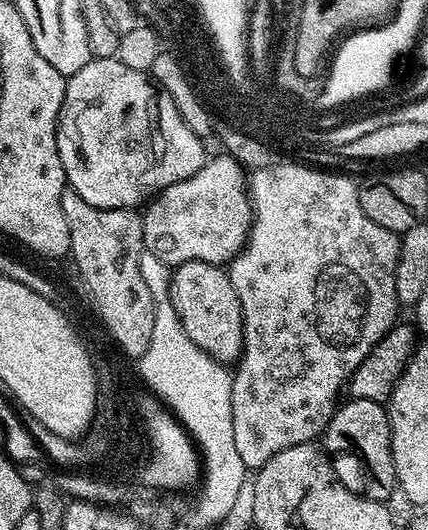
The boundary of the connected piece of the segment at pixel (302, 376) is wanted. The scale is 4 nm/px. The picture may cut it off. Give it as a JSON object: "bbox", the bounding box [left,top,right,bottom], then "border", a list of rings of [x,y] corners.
{"bbox":[228,162,400,470],"border":[[[291,162],[291,163],[285,163],[285,164],[280,164],[280,165],[274,165],[274,166],[268,166],[268,167],[267,167],[267,168],[266,168],[266,169],[258,169],[258,168],[256,168],[256,169],[253,169],[253,171],[251,171],[251,172],[250,172],[250,173],[249,173],[249,176],[248,176],[248,191],[249,191],[249,194],[250,194],[250,202],[251,202],[251,205],[252,205],[252,219],[251,219],[251,221],[250,221],[250,236],[249,236],[249,238],[247,238],[247,239],[246,239],[246,244],[245,244],[245,245],[244,245],[244,247],[242,247],[242,250],[241,250],[241,252],[239,252],[239,253],[238,253],[238,255],[237,255],[237,256],[235,256],[235,257],[234,257],[234,259],[233,259],[233,260],[231,260],[231,261],[230,261],[230,263],[229,263],[229,265],[228,265],[228,271],[229,271],[229,273],[230,273],[230,281],[231,281],[231,282],[232,282],[232,287],[234,287],[234,288],[235,288],[235,289],[236,289],[236,298],[240,298],[240,310],[241,310],[241,311],[242,311],[242,325],[243,325],[243,326],[244,326],[244,342],[243,342],[243,343],[242,343],[242,355],[241,355],[241,356],[239,356],[239,357],[238,357],[238,359],[237,359],[237,361],[236,361],[236,367],[235,367],[235,368],[234,368],[234,369],[233,369],[233,372],[232,372],[232,375],[233,375],[233,377],[234,377],[234,381],[233,381],[233,382],[232,382],[232,438],[233,438],[233,439],[234,439],[234,446],[233,446],[233,449],[232,449],[232,450],[233,450],[233,453],[234,453],[234,454],[235,454],[235,455],[236,455],[236,460],[237,460],[237,463],[238,463],[238,464],[239,464],[239,465],[241,465],[241,467],[242,467],[242,464],[243,464],[243,466],[244,466],[244,467],[246,467],[246,468],[251,468],[251,470],[257,470],[257,469],[260,469],[260,468],[262,468],[262,467],[264,467],[264,465],[265,465],[265,464],[266,464],[266,463],[267,463],[267,462],[268,462],[268,458],[272,458],[272,457],[273,457],[273,456],[275,456],[275,455],[276,455],[276,454],[280,454],[280,450],[288,450],[288,449],[289,449],[289,448],[291,448],[291,447],[292,447],[292,446],[300,446],[300,445],[301,445],[301,444],[308,444],[308,443],[311,443],[311,442],[314,442],[314,441],[317,441],[317,439],[316,439],[316,438],[317,438],[317,436],[318,436],[318,439],[319,439],[319,437],[321,437],[321,436],[322,436],[322,435],[323,435],[323,433],[325,433],[325,430],[326,430],[326,423],[328,423],[328,421],[330,421],[330,419],[331,419],[331,418],[332,418],[332,414],[333,414],[333,413],[334,413],[334,409],[335,409],[335,407],[336,407],[336,405],[337,405],[337,404],[338,404],[338,403],[339,403],[339,400],[340,400],[340,397],[338,397],[338,395],[340,395],[340,394],[341,394],[341,392],[344,392],[344,389],[345,389],[345,388],[346,388],[346,387],[347,387],[347,384],[348,384],[348,381],[349,381],[349,378],[350,378],[350,375],[352,375],[352,373],[354,373],[354,372],[355,372],[355,371],[356,371],[356,370],[357,370],[357,369],[358,369],[358,367],[359,367],[359,366],[360,366],[360,362],[364,362],[364,358],[365,358],[365,357],[366,357],[366,356],[367,356],[367,354],[369,354],[369,352],[370,352],[370,351],[371,351],[371,350],[372,350],[372,346],[376,346],[376,342],[380,342],[380,338],[384,338],[384,334],[388,334],[388,330],[389,330],[389,329],[390,329],[390,328],[393,328],[393,327],[394,327],[394,325],[395,325],[395,323],[396,323],[396,321],[397,321],[397,320],[398,320],[398,319],[399,319],[399,316],[398,316],[398,311],[400,311],[400,305],[399,305],[399,302],[398,302],[398,299],[397,299],[397,298],[396,298],[396,262],[397,262],[397,261],[398,261],[398,255],[399,255],[399,254],[400,254],[400,236],[399,236],[399,233],[396,233],[396,232],[389,232],[389,231],[388,231],[388,230],[384,230],[384,226],[376,226],[376,222],[372,222],[372,218],[368,218],[368,214],[364,214],[364,210],[363,210],[363,209],[362,209],[362,207],[361,207],[361,206],[360,206],[360,198],[359,198],[359,197],[358,197],[358,184],[357,184],[357,183],[355,183],[355,181],[353,181],[353,182],[352,182],[352,181],[350,181],[350,180],[349,180],[349,178],[348,178],[348,177],[346,177],[346,176],[338,176],[338,175],[342,175],[342,174],[339,174],[339,173],[338,173],[338,172],[337,172],[337,171],[334,171],[334,170],[319,170],[319,169],[318,169],[318,168],[317,168],[317,167],[314,167],[314,166],[308,166],[308,168],[305,168],[305,166],[304,166],[304,165],[302,165],[302,164],[298,164],[298,163],[299,163],[299,162]]]}

